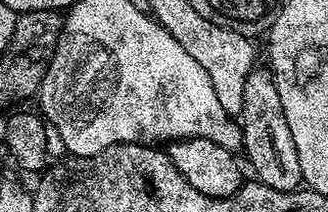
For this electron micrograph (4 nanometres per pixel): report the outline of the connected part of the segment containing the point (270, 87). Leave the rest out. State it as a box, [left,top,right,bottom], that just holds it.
[240,66,302,192]

